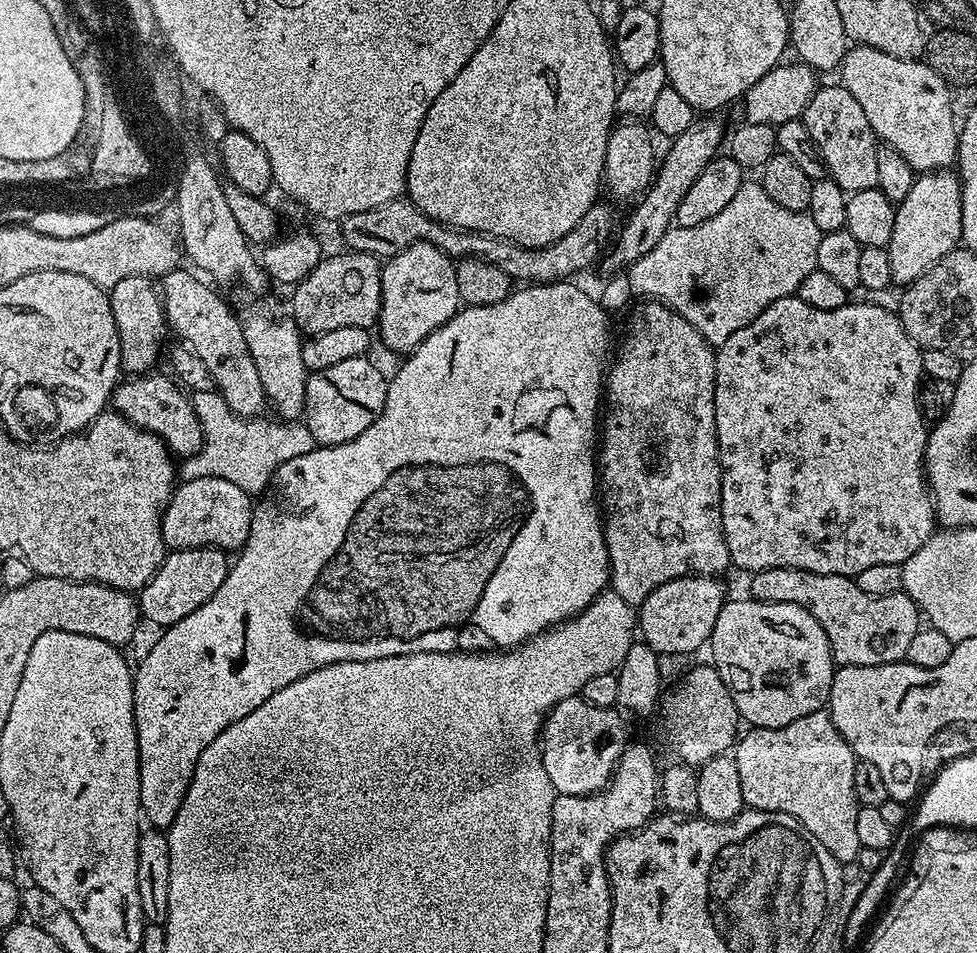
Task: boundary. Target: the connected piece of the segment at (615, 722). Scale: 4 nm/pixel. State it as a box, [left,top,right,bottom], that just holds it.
[540,695,630,796]

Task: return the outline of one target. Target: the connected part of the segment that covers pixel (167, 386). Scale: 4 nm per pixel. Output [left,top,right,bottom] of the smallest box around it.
[111,374,204,457]

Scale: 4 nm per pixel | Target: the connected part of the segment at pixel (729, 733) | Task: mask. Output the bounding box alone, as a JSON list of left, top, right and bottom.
[658,663,741,766]

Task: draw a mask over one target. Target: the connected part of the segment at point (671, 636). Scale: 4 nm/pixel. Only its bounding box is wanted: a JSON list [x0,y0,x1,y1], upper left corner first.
[638,576,726,654]

